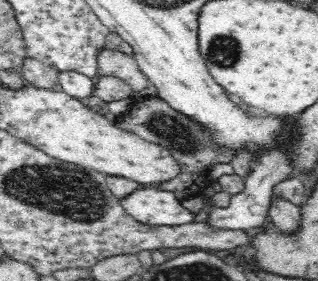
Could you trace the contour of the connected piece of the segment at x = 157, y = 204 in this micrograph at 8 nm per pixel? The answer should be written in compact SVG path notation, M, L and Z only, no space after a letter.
M142 188L124 198L122 206L140 224L158 228L180 228L182 224L192 224L198 216L184 208L174 192L164 192L160 188Z

